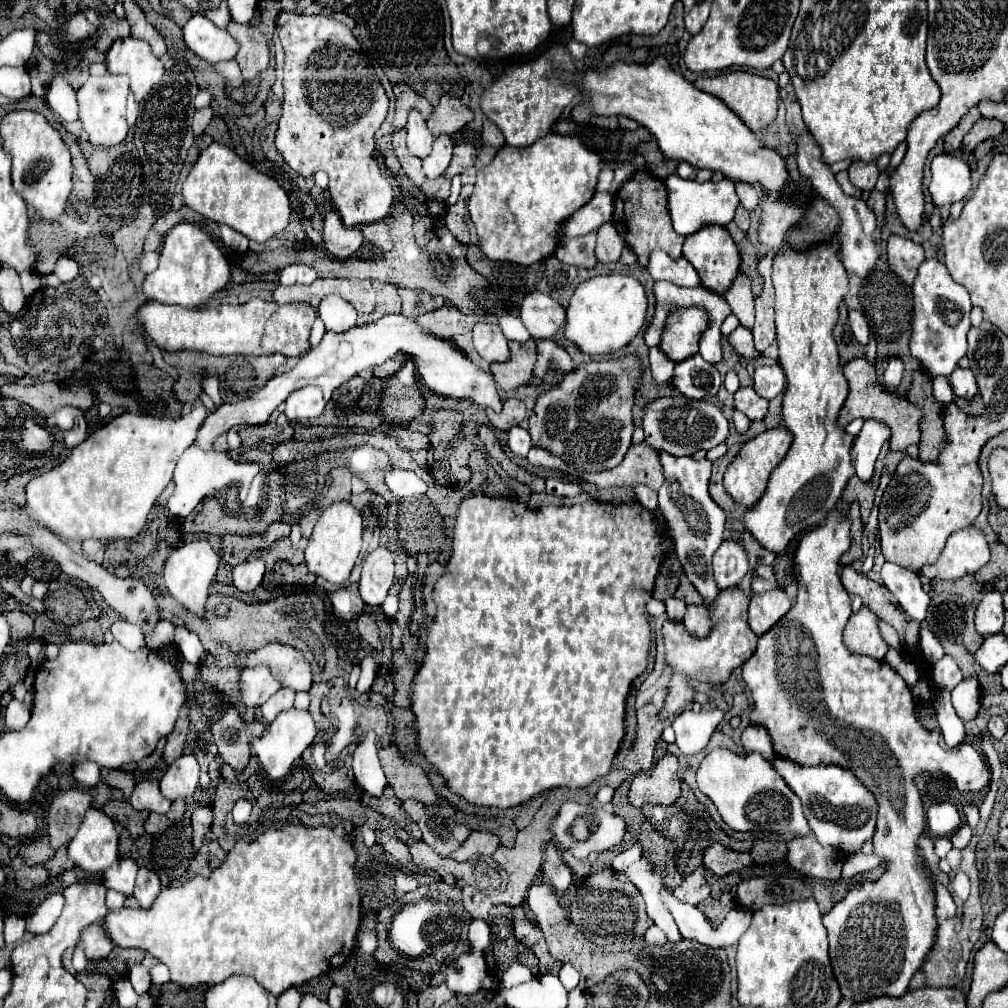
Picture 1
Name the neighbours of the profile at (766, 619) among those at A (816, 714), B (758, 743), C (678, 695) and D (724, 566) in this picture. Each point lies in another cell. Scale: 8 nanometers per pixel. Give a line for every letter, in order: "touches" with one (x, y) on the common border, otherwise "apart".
A: touches (779, 621)
B: apart
C: touches (747, 618)
D: apart

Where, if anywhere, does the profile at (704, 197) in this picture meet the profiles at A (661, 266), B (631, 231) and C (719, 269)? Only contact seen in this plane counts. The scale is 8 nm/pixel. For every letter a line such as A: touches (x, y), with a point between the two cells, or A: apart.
A: apart
B: touches (669, 211)
C: touches (706, 226)

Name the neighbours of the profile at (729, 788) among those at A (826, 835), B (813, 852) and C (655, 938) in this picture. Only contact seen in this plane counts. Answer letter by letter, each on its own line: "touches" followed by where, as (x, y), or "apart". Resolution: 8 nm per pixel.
A: touches (793, 792)
B: touches (800, 834)
C: apart

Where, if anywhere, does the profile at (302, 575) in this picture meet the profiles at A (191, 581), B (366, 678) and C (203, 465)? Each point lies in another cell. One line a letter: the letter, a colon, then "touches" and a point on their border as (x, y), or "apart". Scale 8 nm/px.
A: apart
B: apart
C: apart

